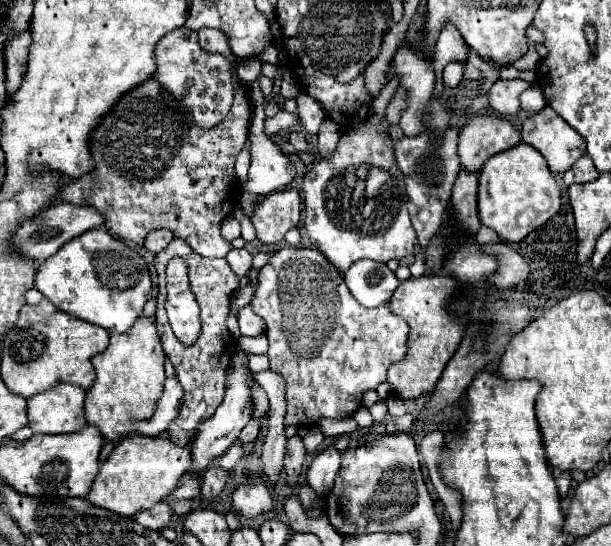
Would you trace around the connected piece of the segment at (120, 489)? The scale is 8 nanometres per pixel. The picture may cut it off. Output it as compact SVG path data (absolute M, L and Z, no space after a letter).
M131 434L123 438L107 462L101 464L101 470L93 482L93 488L85 496L91 504L117 512L121 516L133 516L139 508L153 508L157 502L167 498L191 466L191 448L179 446L167 436L141 436Z

